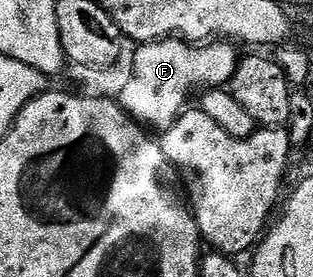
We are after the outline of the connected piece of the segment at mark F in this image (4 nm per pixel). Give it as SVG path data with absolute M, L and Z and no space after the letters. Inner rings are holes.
M179 37L162 38L157 42L139 45L134 54L134 71L122 86L122 109L135 122L151 131L167 130L182 115L182 111L187 109L189 102L186 101L193 90L216 90L229 83L240 61L240 54L233 48L235 47L226 40L191 44Z

